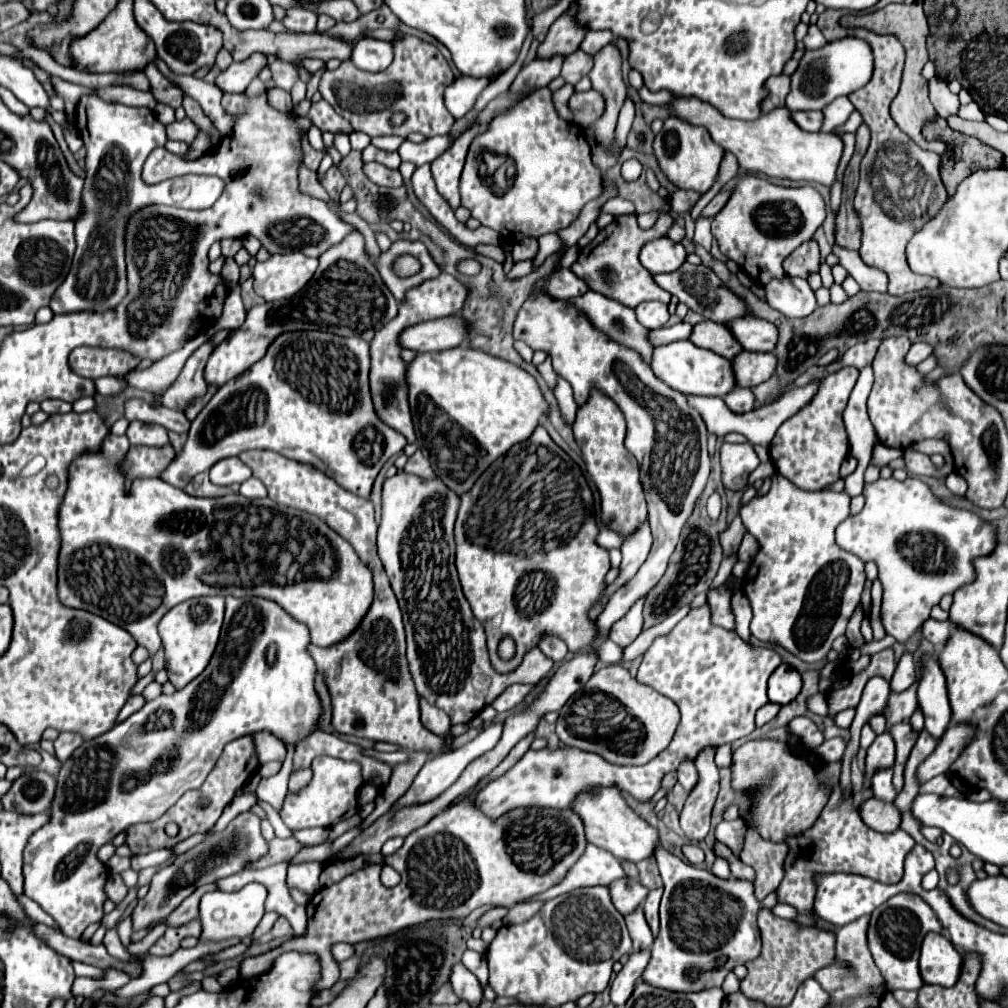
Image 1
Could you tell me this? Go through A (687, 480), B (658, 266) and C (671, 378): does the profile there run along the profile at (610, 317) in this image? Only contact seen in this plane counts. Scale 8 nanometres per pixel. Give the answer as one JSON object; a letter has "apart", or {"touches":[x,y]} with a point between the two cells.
{"A":{"touches":[604,333]},"B":"apart","C":{"touches":[652,355]}}

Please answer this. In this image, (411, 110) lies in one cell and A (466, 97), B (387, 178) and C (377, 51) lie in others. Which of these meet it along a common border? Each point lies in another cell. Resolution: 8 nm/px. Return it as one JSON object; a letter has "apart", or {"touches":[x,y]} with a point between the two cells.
{"A":{"touches":[444,100]},"B":"apart","C":{"touches":[374,72]}}

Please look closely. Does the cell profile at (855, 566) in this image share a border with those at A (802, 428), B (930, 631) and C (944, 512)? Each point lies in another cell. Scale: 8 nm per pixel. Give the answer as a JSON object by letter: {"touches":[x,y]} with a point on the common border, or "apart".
{"A":{"touches":[797,485]},"B":"apart","C":{"touches":[841,547]}}

